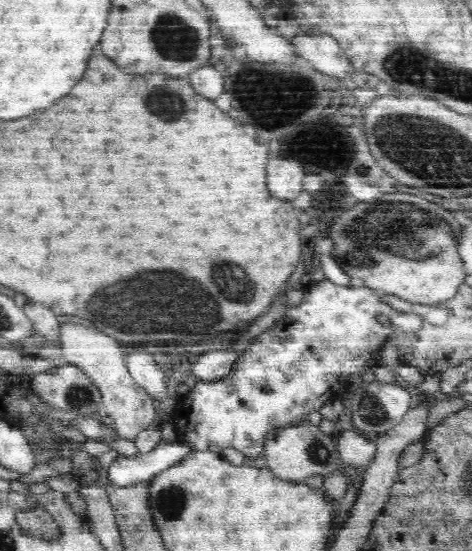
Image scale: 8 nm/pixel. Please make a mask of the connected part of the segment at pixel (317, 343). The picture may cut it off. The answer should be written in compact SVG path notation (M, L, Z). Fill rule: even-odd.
M327 279L312 282L304 289L304 296L299 305L285 306L284 310L285 315L281 325L274 329L265 330L260 336L257 336L252 341L252 344L232 363L233 367L225 377L217 378L213 381L199 381L193 386L191 391L176 398L177 402L174 406L174 413L171 415L171 421L174 424L174 429L176 430L179 440L188 443L191 451L216 450L223 453L223 449L236 449L245 457L253 457L253 459L263 457L265 435L269 433L271 429L281 429L282 426L289 425L301 425L302 422L308 421L307 415L309 415L309 413L319 411L327 401L331 399L336 400L345 393L345 387L349 384L351 377L359 377L359 375L367 373L367 369L375 364L375 359L379 359L381 348L387 343L393 333L417 333L417 331L421 329L421 325L423 325L423 319L419 315L393 309L393 307L381 300L380 292L376 290L369 289L365 286L340 286L329 282ZM379 315L388 317L390 324L380 324L377 322L376 317Z

